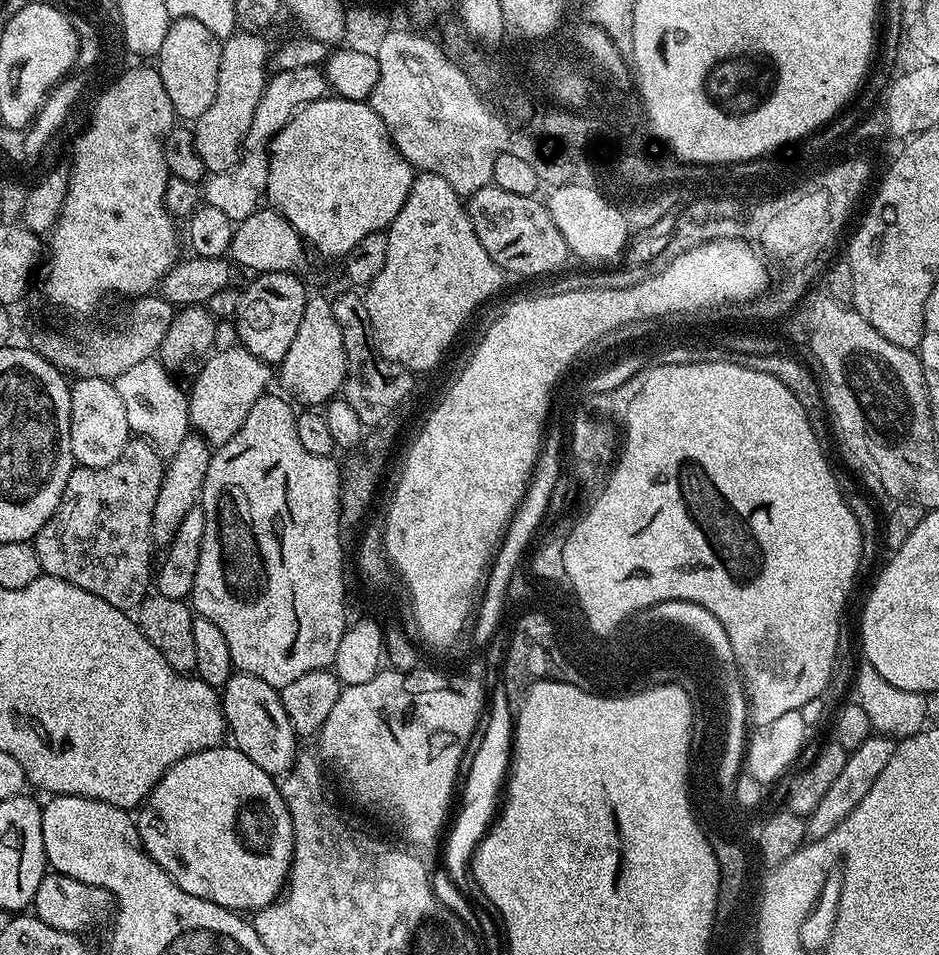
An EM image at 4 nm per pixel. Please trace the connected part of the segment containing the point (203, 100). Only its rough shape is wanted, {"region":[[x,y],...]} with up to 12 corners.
{"region":[[175,18],[158,53],[172,111],[195,122],[214,102],[222,41]]}

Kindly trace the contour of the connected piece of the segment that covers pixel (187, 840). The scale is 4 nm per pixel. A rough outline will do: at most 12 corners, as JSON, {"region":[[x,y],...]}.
{"region":[[235,746],[166,770],[140,841],[186,894],[280,899],[294,830]]}

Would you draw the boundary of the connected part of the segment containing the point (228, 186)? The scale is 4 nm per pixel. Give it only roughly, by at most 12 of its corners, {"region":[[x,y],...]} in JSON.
{"region":[[317,66],[277,71],[244,135],[243,156],[204,186],[240,223],[267,195],[273,137],[330,87]]}

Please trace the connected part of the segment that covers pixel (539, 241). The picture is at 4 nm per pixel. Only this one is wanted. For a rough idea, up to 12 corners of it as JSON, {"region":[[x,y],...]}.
{"region":[[491,183],[466,211],[506,274],[570,260],[543,199]]}

